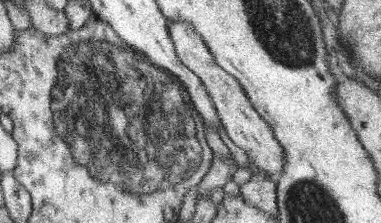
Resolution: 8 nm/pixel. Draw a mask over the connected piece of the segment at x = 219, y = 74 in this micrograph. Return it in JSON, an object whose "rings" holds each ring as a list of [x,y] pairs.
{"rings":[[[167,20],[167,26],[181,62],[190,68],[200,79],[206,92],[214,102],[219,121],[225,127],[232,143],[244,149],[250,163],[269,175],[282,175],[285,164],[282,144],[274,137],[271,125],[254,109],[252,102],[246,97],[241,83],[227,71],[224,71],[214,59],[208,46],[191,26],[191,23]]]}

